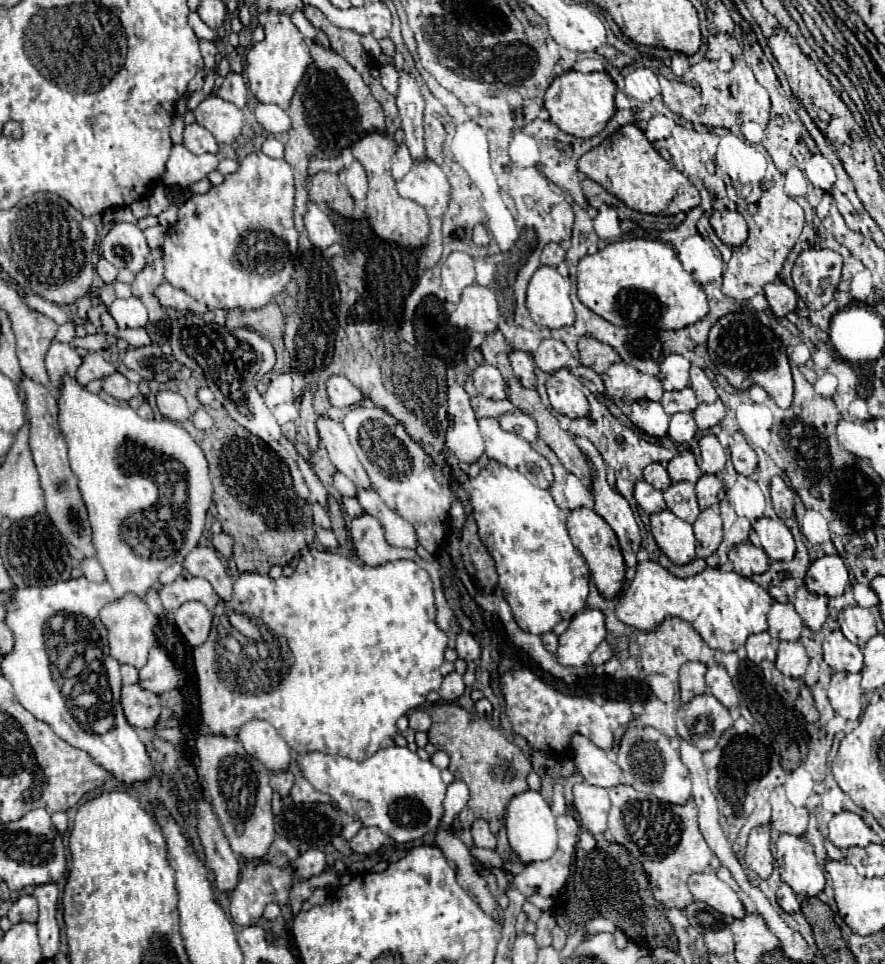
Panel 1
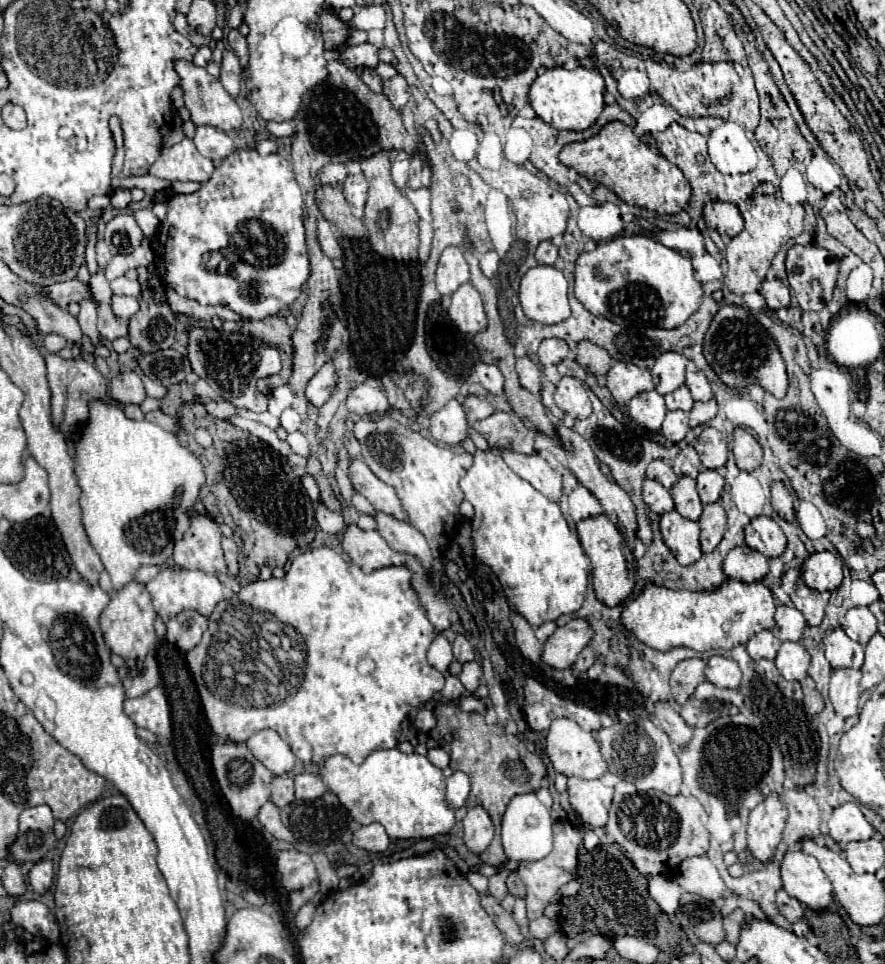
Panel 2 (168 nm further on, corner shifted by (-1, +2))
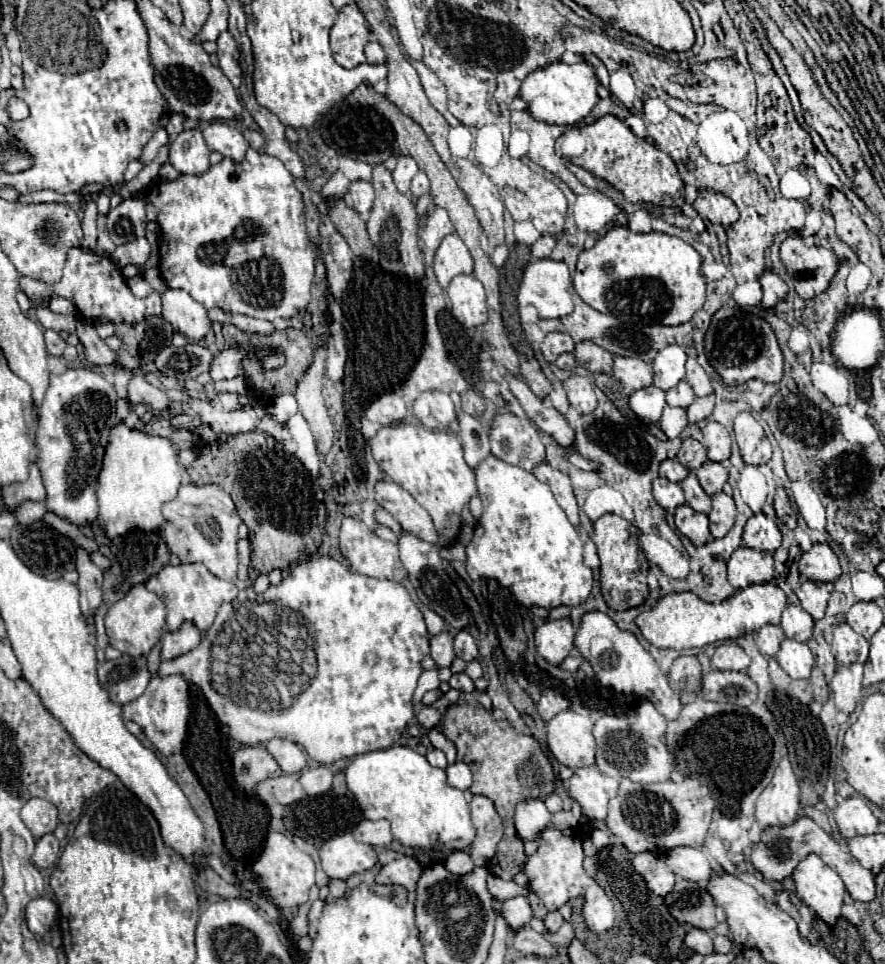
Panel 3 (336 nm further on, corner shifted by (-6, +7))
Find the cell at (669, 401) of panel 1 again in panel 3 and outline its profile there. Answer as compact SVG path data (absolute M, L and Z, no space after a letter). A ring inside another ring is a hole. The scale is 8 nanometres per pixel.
M679 381L673 389L669 389L667 391L667 395L665 395L665 401L667 401L667 405L671 405L671 407L689 407L691 403L693 403L693 399L695 399L695 393L693 393L693 389L689 387L689 383L687 381Z

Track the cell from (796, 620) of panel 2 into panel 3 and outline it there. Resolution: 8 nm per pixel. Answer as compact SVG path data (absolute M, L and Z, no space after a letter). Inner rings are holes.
M789 605L781 617L781 629L785 631L785 635L789 639L807 643L813 635L813 617L807 611L803 611L801 607Z

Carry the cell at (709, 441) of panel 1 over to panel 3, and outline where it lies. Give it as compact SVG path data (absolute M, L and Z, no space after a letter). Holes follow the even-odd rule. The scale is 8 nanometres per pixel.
M707 423L703 427L703 447L711 461L725 461L731 455L731 435L721 423Z

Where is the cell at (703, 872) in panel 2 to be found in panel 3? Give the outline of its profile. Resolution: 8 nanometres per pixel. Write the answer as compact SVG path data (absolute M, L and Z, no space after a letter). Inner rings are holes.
M673 847L673 851L665 853L665 863L675 875L687 881L705 883L713 875L709 859L695 847Z

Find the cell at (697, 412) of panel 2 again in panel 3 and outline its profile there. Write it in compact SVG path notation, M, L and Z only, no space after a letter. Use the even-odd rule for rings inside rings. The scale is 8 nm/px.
M707 395L707 397L695 397L695 401L687 407L687 419L689 423L701 423L705 421L715 407L715 395Z

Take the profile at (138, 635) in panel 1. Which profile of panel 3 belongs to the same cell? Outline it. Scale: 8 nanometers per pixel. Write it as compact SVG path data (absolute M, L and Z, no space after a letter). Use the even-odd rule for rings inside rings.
M135 585L123 599L113 603L105 615L105 629L109 637L109 645L119 649L129 657L143 657L147 655L153 645L159 643L163 627L165 627L165 603L143 585Z

